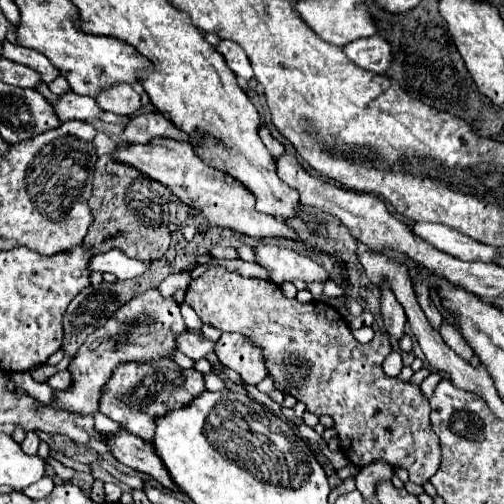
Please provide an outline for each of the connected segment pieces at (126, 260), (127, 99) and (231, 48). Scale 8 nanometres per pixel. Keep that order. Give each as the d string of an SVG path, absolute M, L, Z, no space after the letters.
M110 249L108 253L100 253L92 259L92 271L100 271L100 273L114 273L118 279L130 279L130 277L138 277L146 271L146 263L142 263L140 259L132 259L128 257L122 249Z
M114 85L110 89L104 89L96 101L102 105L102 109L124 115L134 115L142 107L140 95L130 85Z
M222 39L218 45L216 45L216 51L224 55L228 67L244 81L250 81L252 79L252 65L244 53L244 49L240 45L236 45L234 41L226 41Z

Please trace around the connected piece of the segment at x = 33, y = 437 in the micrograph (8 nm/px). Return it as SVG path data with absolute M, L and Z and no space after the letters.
M28 431L26 433L26 439L22 441L22 449L26 449L26 453L36 453L38 451L38 445L40 445L40 437L36 431Z

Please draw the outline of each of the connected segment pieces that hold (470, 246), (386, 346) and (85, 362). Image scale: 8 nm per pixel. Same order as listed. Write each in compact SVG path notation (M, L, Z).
M414 223L412 231L434 245L436 249L442 249L444 253L450 253L452 257L458 257L462 261L496 261L496 257L502 255L500 249L492 245L484 245L480 241L474 241L446 225L436 223Z
M222 267L208 269L204 275L200 275L198 279L194 279L194 281L190 283L190 287L186 289L186 299L184 299L184 301L198 313L198 317L202 319L202 323L212 325L212 327L216 327L216 329L220 329L220 331L236 331L236 333L242 333L242 335L246 335L250 341L254 341L256 345L260 345L262 351L264 351L264 357L266 357L268 375L270 375L272 379L276 379L276 387L278 387L282 393L290 393L290 395L294 395L298 401L304 401L304 403L308 405L308 411L312 411L312 413L316 413L316 415L330 415L330 417L334 419L336 429L338 429L338 437L340 437L340 451L348 457L348 461L350 461L352 465L356 465L356 467L362 469L362 467L366 467L366 465L370 465L370 463L382 459L382 461L390 463L394 469L396 469L396 467L408 469L410 481L412 481L412 483L418 483L418 485L424 485L424 483L438 471L442 453L440 453L440 445L438 445L438 435L432 431L428 397L422 393L420 385L416 385L416 383L412 383L412 381L400 381L400 379L388 377L388 375L382 371L382 361L384 361L384 359L390 355L390 351L392 351L392 345L390 345L390 339L386 337L386 333L376 333L374 339L372 339L370 343L362 345L362 343L358 343L358 341L352 337L352 331L350 331L346 319L344 319L332 305L328 305L328 303L324 303L324 301L312 301L312 303L302 305L302 303L298 303L296 299L284 297L284 295L282 295L282 289L280 289L278 285L274 285L272 281L264 281L264 279L246 279L246 277L242 277L240 273L232 273L232 271L226 271L226 269L222 269Z
M148 289L146 293L130 299L106 321L106 325L98 327L82 343L76 357L68 365L72 385L64 391L54 391L50 407L76 415L98 413L102 391L120 363L170 359L176 351L176 337L186 331L188 327L180 315L180 303L174 297L162 297L158 289Z

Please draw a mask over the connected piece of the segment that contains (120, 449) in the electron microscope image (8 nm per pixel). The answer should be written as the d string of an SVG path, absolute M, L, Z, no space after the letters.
M122 429L116 437L108 437L108 445L120 463L124 463L140 473L148 473L160 485L164 485L172 491L178 491L178 485L174 483L166 465L162 463L162 459L158 457L156 449L152 449L150 443L146 443L140 437L134 437L130 431Z

